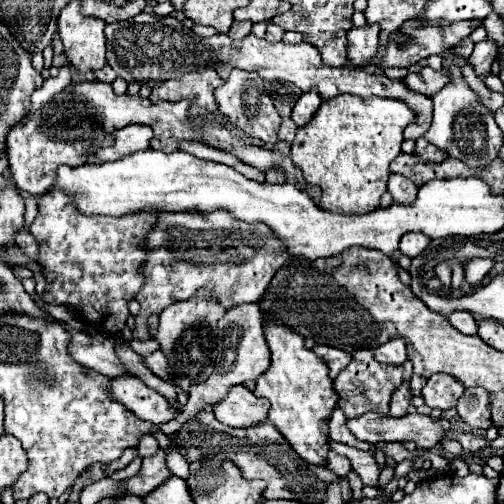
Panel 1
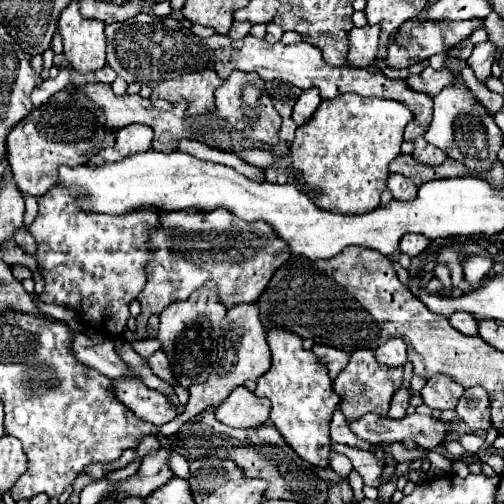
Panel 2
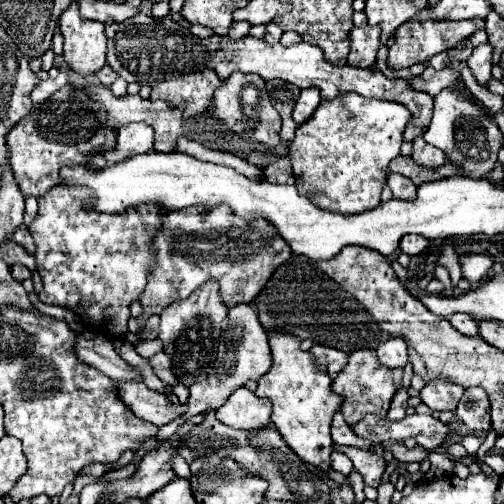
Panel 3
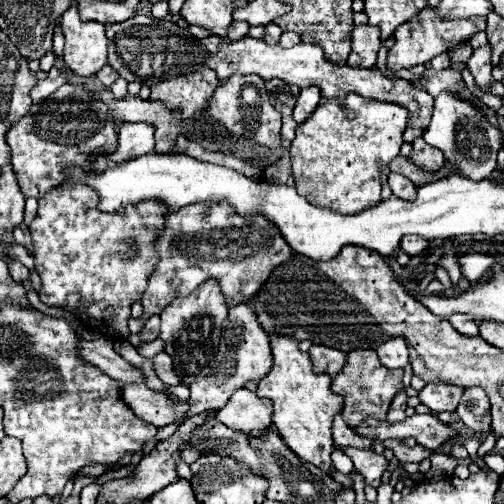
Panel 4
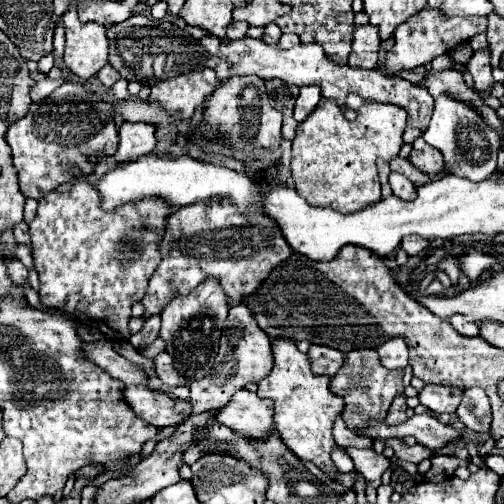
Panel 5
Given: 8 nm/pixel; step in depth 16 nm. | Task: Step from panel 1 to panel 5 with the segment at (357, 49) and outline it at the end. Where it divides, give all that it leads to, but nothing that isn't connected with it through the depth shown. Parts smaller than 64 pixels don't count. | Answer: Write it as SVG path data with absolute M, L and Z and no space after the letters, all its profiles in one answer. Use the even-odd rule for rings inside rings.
M370 24L356 26L352 38L352 54L348 58L348 66L352 68L376 68L380 50L380 34Z

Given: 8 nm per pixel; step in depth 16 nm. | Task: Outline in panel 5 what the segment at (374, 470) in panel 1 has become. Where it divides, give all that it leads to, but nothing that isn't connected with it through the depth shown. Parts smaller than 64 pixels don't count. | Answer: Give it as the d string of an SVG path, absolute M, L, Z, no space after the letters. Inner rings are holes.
M344 448L344 452L352 458L354 462L354 470L358 474L364 476L366 484L378 488L382 484L382 474L386 472L386 468L390 466L390 462L382 456L376 454L372 448L370 450L360 450L360 448Z

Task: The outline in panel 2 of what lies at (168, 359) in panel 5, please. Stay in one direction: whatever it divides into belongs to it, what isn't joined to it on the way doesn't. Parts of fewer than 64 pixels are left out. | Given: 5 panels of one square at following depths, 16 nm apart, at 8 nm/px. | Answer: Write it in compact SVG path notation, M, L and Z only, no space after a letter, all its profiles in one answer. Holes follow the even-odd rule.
M160 350L154 352L152 356L146 358L146 362L148 362L148 366L152 368L152 372L154 372L158 378L162 378L162 380L174 384L174 380L172 380L172 372L168 372L168 358L164 356L164 352L160 352Z

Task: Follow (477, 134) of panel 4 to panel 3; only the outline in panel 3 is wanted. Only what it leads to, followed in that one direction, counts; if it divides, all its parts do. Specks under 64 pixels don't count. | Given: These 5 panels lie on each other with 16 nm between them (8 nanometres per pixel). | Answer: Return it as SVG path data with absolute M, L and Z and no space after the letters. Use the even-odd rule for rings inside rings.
M462 80L454 88L444 88L434 98L434 116L424 132L424 140L440 148L452 162L464 166L466 176L484 178L496 162L496 154L502 148L502 132L490 118L488 110L468 92Z

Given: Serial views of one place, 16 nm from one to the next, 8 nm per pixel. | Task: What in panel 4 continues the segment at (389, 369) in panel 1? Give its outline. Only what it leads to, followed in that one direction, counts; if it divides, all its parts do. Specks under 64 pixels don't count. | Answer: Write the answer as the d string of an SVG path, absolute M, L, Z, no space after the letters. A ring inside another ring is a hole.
M354 350L348 354L348 364L338 372L338 376L332 380L332 392L340 394L344 398L342 416L350 428L360 424L364 416L376 416L386 418L386 412L390 408L392 398L396 392L400 392L402 386L402 370L388 370L382 366L372 350Z

